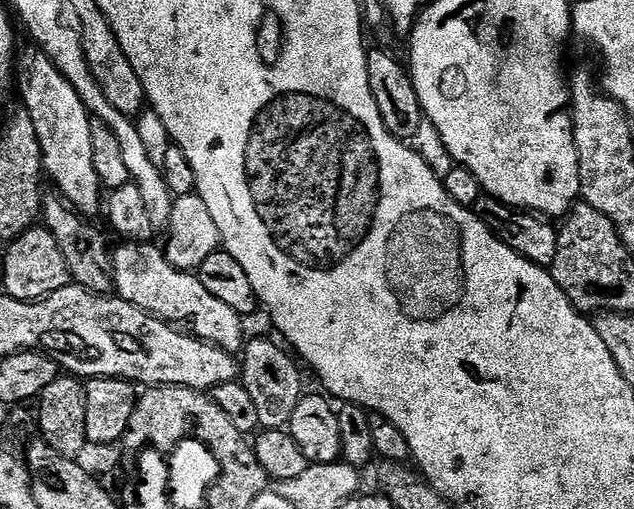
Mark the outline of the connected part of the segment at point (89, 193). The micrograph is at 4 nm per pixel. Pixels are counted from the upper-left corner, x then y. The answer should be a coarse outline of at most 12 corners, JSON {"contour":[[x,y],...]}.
{"contour":[[21,52],[45,174],[79,215],[104,207],[94,123],[68,77]]}

